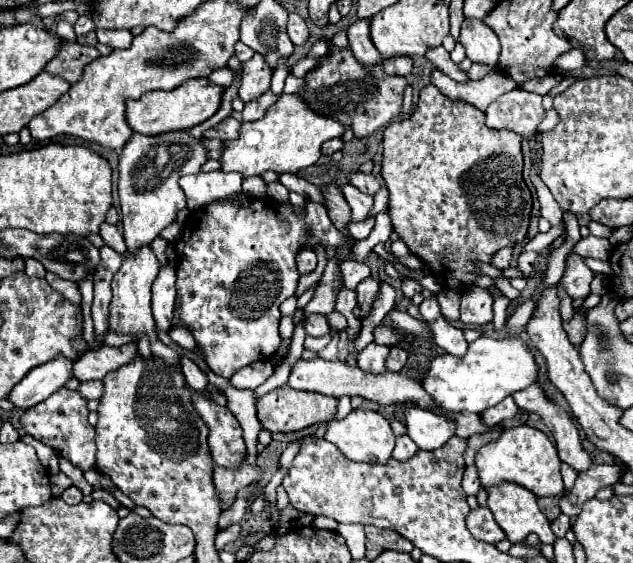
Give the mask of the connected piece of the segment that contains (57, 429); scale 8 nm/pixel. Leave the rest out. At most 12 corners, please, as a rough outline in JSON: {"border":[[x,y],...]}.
{"border":[[60,389],[22,415],[34,439],[96,469],[86,399]]}

